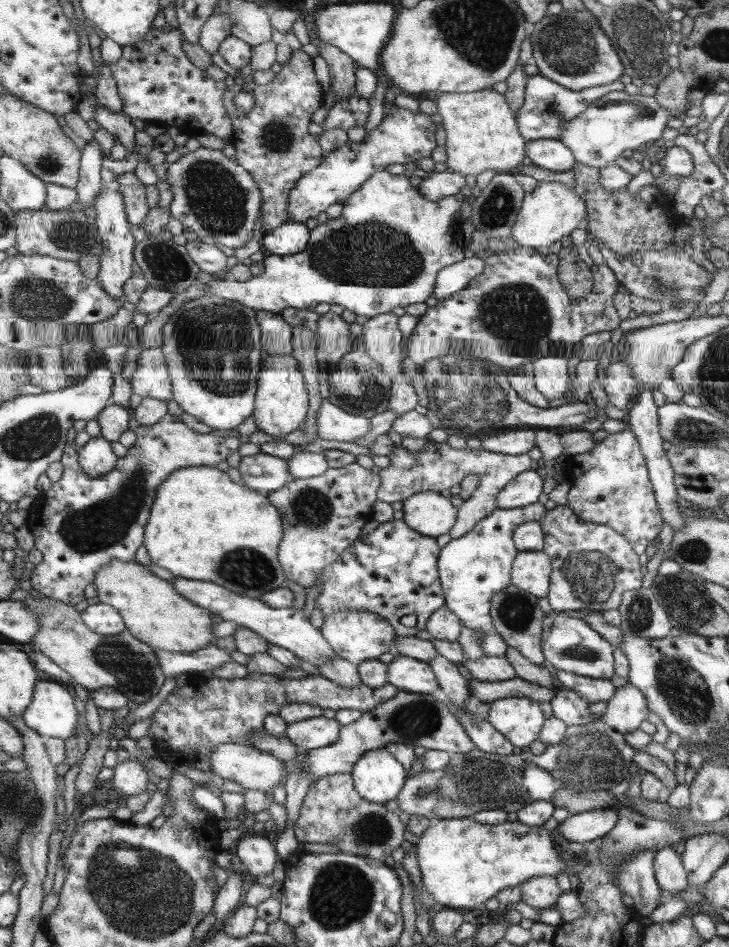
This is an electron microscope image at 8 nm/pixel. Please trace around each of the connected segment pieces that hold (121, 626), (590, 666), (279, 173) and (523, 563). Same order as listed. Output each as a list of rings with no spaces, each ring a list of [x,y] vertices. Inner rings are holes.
[[[99,602],[89,605],[80,614],[87,627],[97,634],[119,635],[127,630],[123,616],[114,606]]]
[[[545,614],[542,620],[543,632],[540,646],[544,660],[555,670],[563,670],[595,680],[609,680],[613,674],[613,646],[606,642],[598,632],[593,630],[583,619],[569,618],[565,614]]]
[[[293,51],[289,60],[282,64],[281,70],[275,74],[272,81],[263,85],[255,83],[233,84],[224,90],[222,100],[226,108],[227,116],[232,124],[231,144],[235,148],[235,162],[249,172],[254,182],[258,184],[262,191],[263,206],[261,210],[261,232],[266,233],[283,225],[290,220],[288,212],[289,194],[297,184],[299,178],[305,176],[305,172],[310,173],[317,169],[317,164],[321,163],[321,150],[315,142],[313,136],[307,134],[307,124],[311,114],[321,107],[321,89],[317,84],[313,70],[312,58],[307,54]],[[238,92],[248,92],[253,96],[253,106],[247,112],[238,111],[232,104],[233,97]]]
[[[541,551],[519,552],[510,568],[510,582],[537,598],[549,592],[550,557]]]

